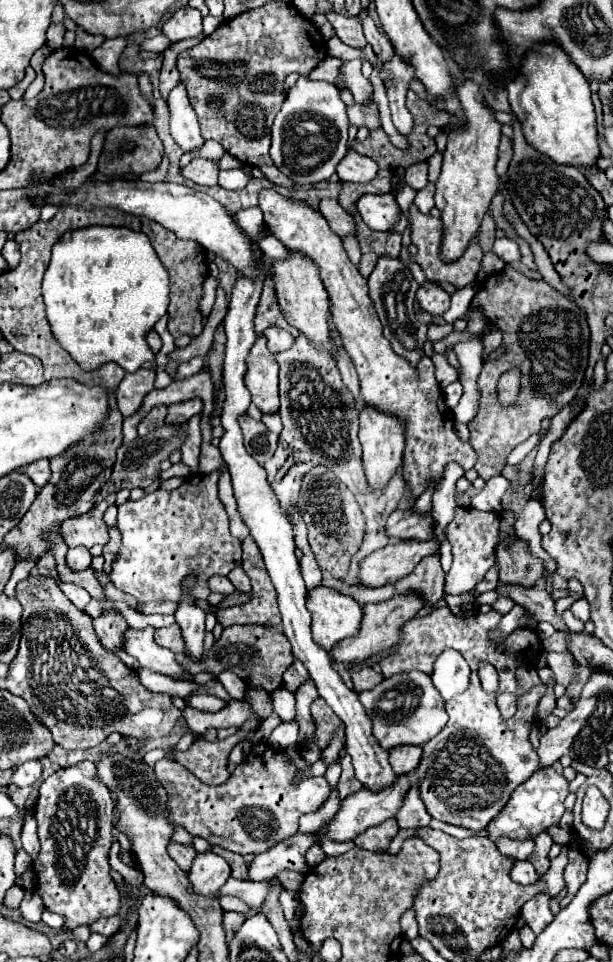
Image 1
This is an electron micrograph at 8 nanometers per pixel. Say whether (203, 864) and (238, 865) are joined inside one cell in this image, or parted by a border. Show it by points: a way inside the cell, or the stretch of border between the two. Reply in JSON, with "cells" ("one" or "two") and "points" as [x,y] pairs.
{"cells":"two","points":[[211,849],[212,851],[215,851],[219,856],[222,856],[229,863],[229,866],[232,870],[231,877]]}

